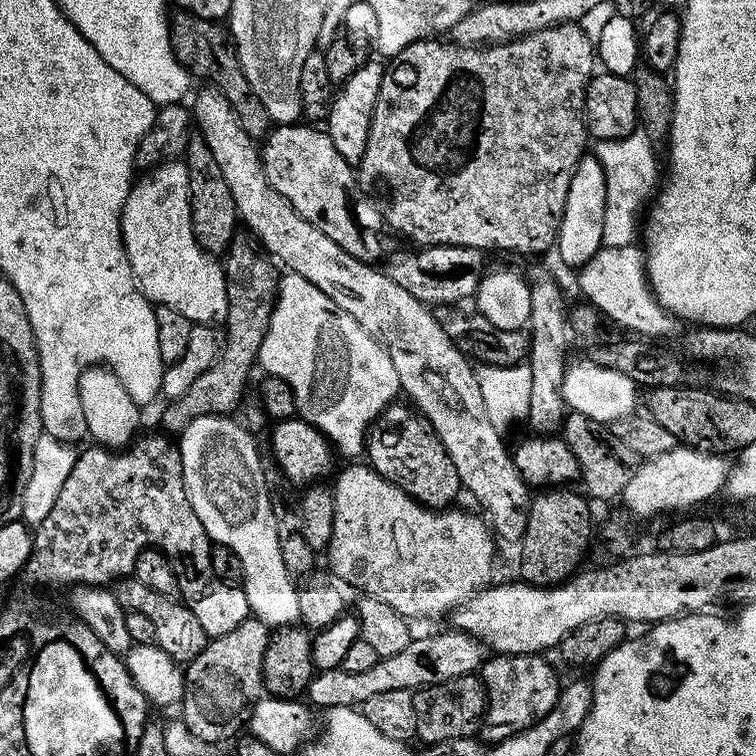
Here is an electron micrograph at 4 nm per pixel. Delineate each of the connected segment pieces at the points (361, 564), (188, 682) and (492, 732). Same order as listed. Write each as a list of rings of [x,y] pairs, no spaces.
[[[360,462],[349,463],[352,464],[349,468],[344,468],[337,474],[336,488],[333,487],[331,489],[332,497],[334,498],[334,530],[330,534],[326,557],[328,556],[328,564],[332,567],[333,574],[337,576],[333,577],[335,577],[341,585],[347,586],[347,584],[349,584],[350,587],[357,588],[357,593],[378,598],[378,602],[386,602],[386,606],[398,610],[398,614],[402,614],[416,621],[432,620],[435,616],[447,617],[452,609],[459,608],[460,605],[468,601],[473,594],[482,588],[489,587],[489,585],[493,583],[492,563],[496,560],[497,541],[494,539],[489,525],[485,523],[479,515],[476,517],[472,512],[459,512],[456,506],[449,507],[447,510],[425,508],[423,504],[407,496],[405,492],[394,486],[390,481],[382,479],[367,463],[356,463]]]
[[[249,618],[234,626],[230,634],[209,639],[202,654],[183,669],[185,692],[178,711],[192,737],[201,745],[220,744],[245,731],[254,706],[265,695],[262,658],[266,658],[269,635],[267,625]]]
[[[492,654],[485,659],[478,675],[484,681],[484,692],[488,695],[488,705],[484,707],[484,718],[478,733],[481,741],[495,746],[501,744],[506,738],[517,736],[519,732],[524,732],[530,726],[537,724],[558,702],[562,691],[560,680],[556,677],[556,672],[544,661],[543,655],[534,656],[502,656]]]

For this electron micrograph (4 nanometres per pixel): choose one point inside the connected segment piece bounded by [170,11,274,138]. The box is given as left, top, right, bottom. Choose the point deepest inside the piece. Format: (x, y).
(204, 47)

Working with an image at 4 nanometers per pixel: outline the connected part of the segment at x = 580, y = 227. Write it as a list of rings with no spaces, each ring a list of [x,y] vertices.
[[[586,154],[574,170],[574,178],[570,178],[570,194],[566,194],[566,210],[562,214],[562,226],[554,249],[555,255],[560,255],[560,260],[566,267],[579,270],[584,267],[586,262],[590,262],[590,258],[594,258],[596,252],[600,251],[603,245],[602,230],[605,209],[606,175],[603,173],[598,158],[593,154]]]

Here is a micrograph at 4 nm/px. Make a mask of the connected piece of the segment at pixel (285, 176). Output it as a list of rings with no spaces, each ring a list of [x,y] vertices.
[[[304,122],[281,124],[273,127],[263,137],[259,151],[270,186],[293,207],[302,219],[311,226],[316,226],[318,230],[322,230],[322,233],[326,234],[327,238],[332,238],[346,254],[367,262],[383,261],[393,251],[391,240],[393,237],[382,227],[381,209],[378,210],[374,205],[367,204],[366,201],[356,197],[358,176],[353,165],[348,164],[346,158],[338,154],[338,150],[334,150],[334,142],[328,137],[327,131],[320,129],[319,132],[316,128],[319,127],[309,126]]]

